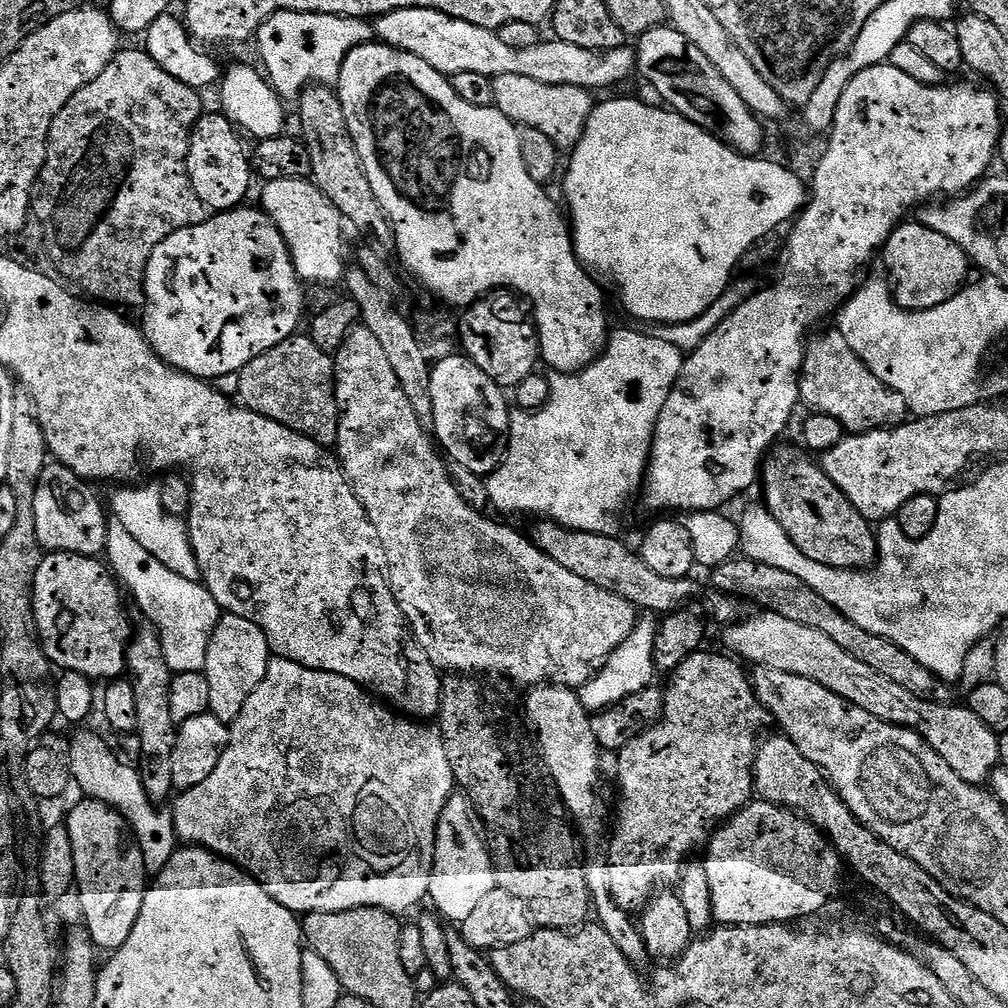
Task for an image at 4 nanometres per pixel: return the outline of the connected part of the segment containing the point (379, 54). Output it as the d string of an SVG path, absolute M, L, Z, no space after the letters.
M369 42L350 50L346 54L346 62L342 62L340 79L338 81L338 95L342 102L342 110L346 114L346 126L350 126L350 134L354 138L354 146L358 146L358 154L362 158L362 166L366 170L366 178L370 178L370 187L374 190L374 198L382 206L388 216L388 223L392 225L394 237L394 252L400 255L400 260L437 296L448 304L453 304L457 310L463 310L470 304L481 299L484 292L492 292L495 288L513 288L521 292L532 303L532 312L536 315L534 327L540 341L540 354L543 363L553 372L580 372L591 366L603 353L608 344L610 327L608 316L604 313L605 289L594 279L592 273L587 272L580 259L576 257L576 247L572 245L572 234L569 221L565 213L556 209L556 204L547 196L545 185L534 182L526 170L526 162L522 162L522 146L518 143L519 127L513 124L506 114L499 112L495 106L483 108L470 106L470 102L462 102L458 94L454 94L451 79L443 76L434 66L422 62L422 58L414 58L414 54L406 54L389 44Z

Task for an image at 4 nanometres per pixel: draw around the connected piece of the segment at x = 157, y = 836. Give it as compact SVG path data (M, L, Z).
M80 732L76 737L71 737L68 753L72 784L80 787L87 799L102 802L124 815L143 851L144 865L149 875L155 876L160 873L170 862L180 840L176 834L171 811L161 810L152 803L146 794L146 786L142 786L139 771L133 765L131 768L130 765L123 764L102 737L95 736L92 732Z

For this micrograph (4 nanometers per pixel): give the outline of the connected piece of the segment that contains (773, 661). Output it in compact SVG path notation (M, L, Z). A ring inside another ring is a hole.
M767 610L755 614L723 629L724 644L729 653L737 652L732 654L741 661L749 660L752 666L810 678L886 723L912 729L940 755L950 770L954 770L954 774L958 774L958 778L962 778L962 782L984 786L991 781L992 772L1000 762L1000 738L997 732L986 726L986 722L982 722L982 718L978 718L978 714L966 706L956 708L952 704L931 704L922 698L914 698L914 694L882 678L882 674L858 662L858 658L850 658L850 654L846 654L846 650L842 650L842 646L837 646L831 638L826 638L826 634L810 630L810 626L798 626L798 622L782 618L782 614Z

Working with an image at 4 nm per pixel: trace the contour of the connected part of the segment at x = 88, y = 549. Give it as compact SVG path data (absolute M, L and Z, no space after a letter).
M52 462L42 470L42 478L38 478L38 490L34 494L34 527L38 530L41 548L48 552L69 552L93 558L105 551L110 516L92 488L95 487L89 481L61 464Z

